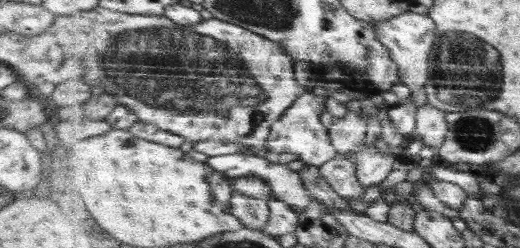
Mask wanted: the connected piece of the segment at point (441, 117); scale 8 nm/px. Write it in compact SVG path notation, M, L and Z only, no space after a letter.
M423 106L418 114L418 127L415 137L421 138L432 149L441 149L450 135L447 111L437 107Z

